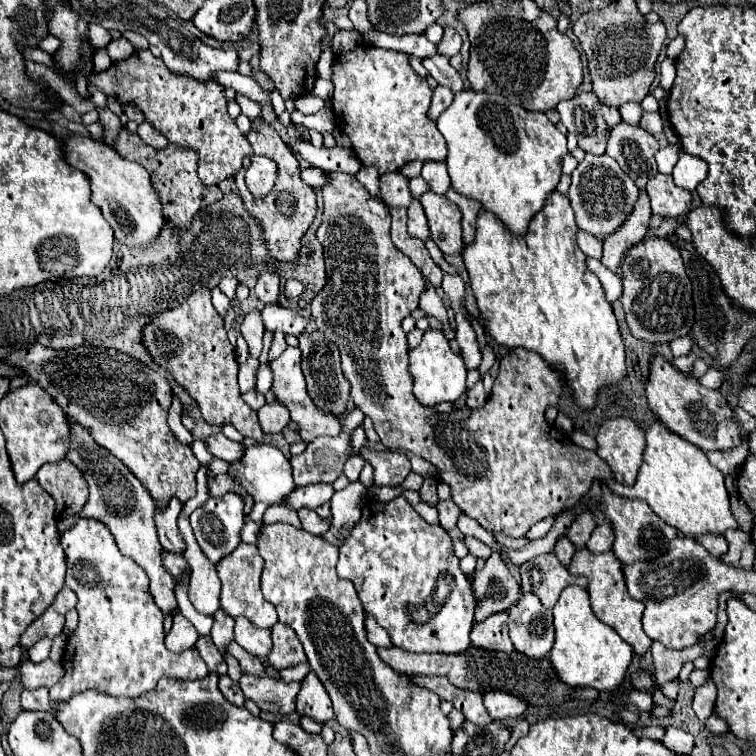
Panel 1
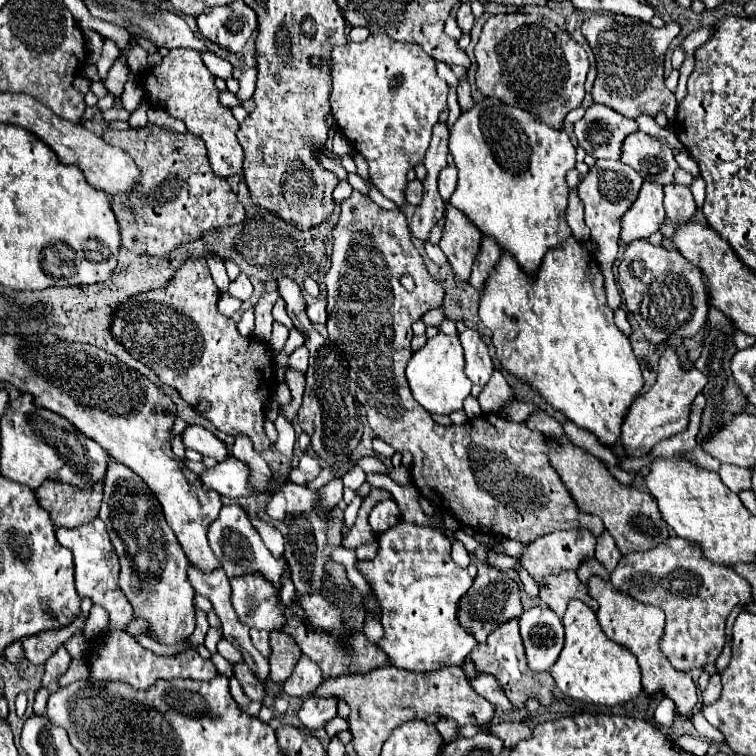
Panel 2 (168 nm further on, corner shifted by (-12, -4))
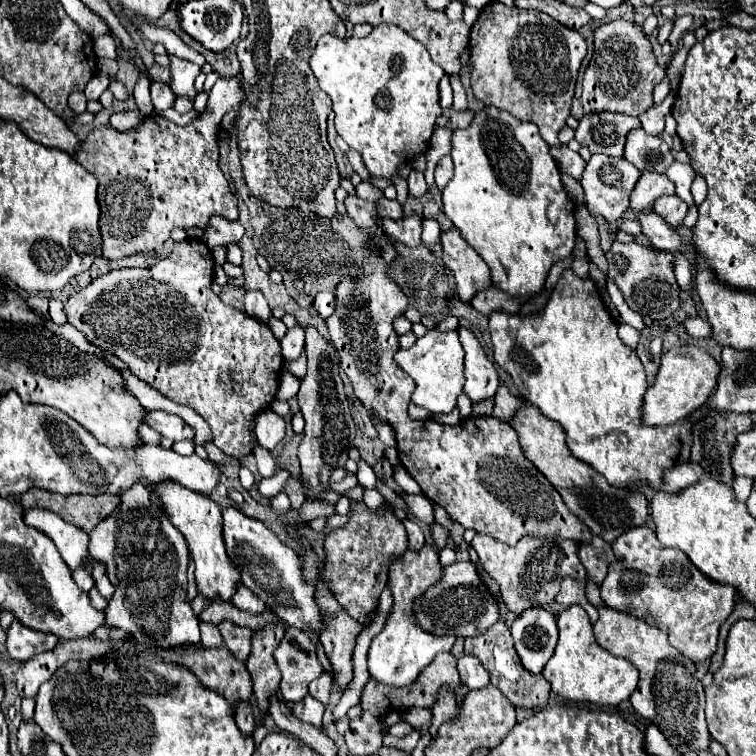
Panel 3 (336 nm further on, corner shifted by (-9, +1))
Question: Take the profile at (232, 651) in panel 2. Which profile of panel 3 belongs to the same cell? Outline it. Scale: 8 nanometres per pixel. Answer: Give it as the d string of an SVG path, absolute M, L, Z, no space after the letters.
M201 623L201 645L203 647L219 647L219 645L223 645L217 625Z

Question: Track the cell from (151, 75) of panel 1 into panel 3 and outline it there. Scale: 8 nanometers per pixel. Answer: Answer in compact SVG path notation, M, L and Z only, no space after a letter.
M169 57L171 59L171 73L173 73L173 83L171 83L171 89L175 91L177 97L181 95L189 95L189 97L195 97L197 91L193 87L193 81L197 77L197 73L201 71L199 65L195 63L189 63L189 61L183 61L179 57Z

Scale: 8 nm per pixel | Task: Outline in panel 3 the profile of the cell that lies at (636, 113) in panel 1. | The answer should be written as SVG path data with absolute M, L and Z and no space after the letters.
M669 95L665 101L651 105L645 113L639 115L641 119L641 127L649 133L649 135L661 135L663 127L665 127L665 115L671 113L671 107L675 103L675 97Z

